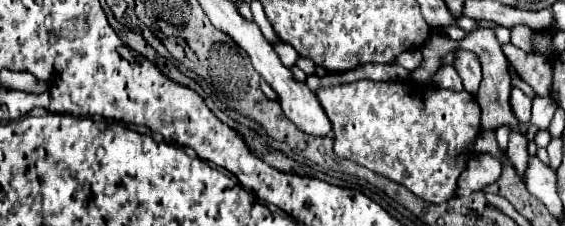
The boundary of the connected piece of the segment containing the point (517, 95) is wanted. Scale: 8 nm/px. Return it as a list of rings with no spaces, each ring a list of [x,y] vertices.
[[[517,87],[511,89],[511,109],[519,123],[529,123],[531,117],[531,99]]]

